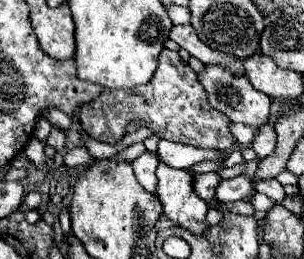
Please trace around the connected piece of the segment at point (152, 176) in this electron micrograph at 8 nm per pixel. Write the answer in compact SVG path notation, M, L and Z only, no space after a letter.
M145 152L145 154L141 154L141 156L135 158L133 164L131 164L138 182L145 188L145 190L153 194L156 193L157 187L157 164L159 164L159 158L157 158L157 154L153 154L153 152Z

